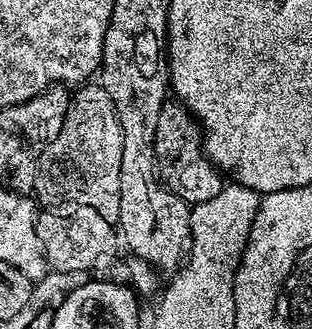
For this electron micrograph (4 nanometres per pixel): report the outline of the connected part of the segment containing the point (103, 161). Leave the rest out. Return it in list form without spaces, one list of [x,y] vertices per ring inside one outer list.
[[[86,83],[81,86],[71,96],[70,106],[64,115],[64,127],[60,127],[60,131],[53,134],[47,140],[40,159],[38,160],[38,184],[36,186],[37,192],[40,194],[47,193],[50,197],[59,197],[62,201],[70,201],[71,206],[83,205],[84,207],[92,207],[96,211],[100,211],[100,215],[104,215],[104,219],[108,219],[111,223],[117,222],[120,215],[120,155],[122,154],[122,128],[118,122],[118,117],[114,114],[114,104],[112,99],[108,99],[108,91],[102,88],[98,83]]]

